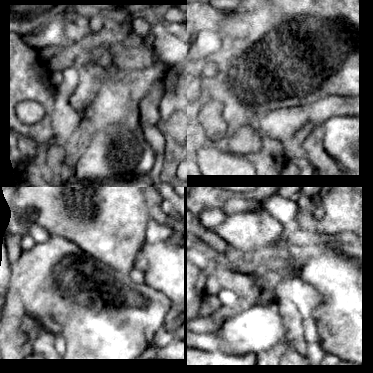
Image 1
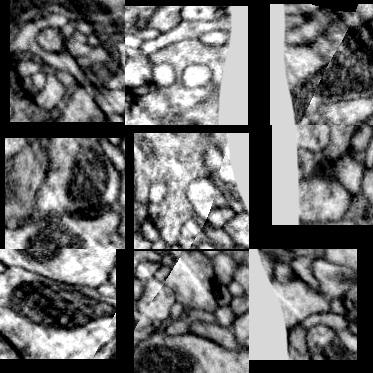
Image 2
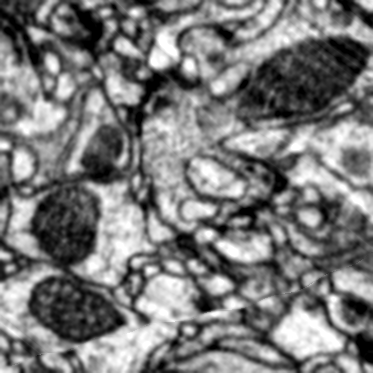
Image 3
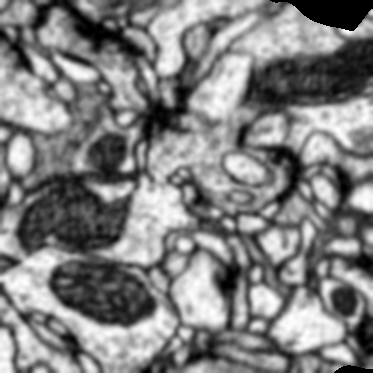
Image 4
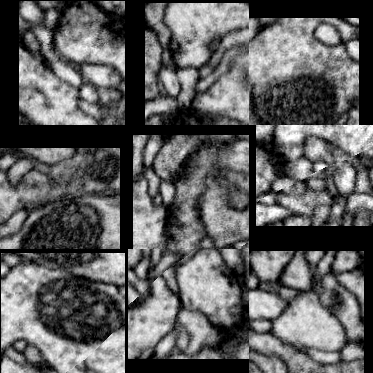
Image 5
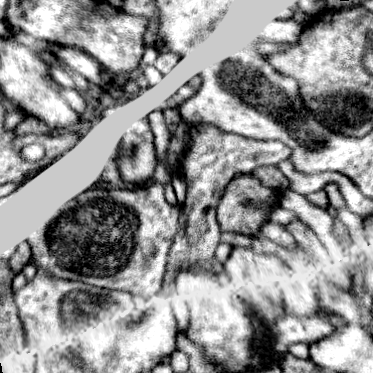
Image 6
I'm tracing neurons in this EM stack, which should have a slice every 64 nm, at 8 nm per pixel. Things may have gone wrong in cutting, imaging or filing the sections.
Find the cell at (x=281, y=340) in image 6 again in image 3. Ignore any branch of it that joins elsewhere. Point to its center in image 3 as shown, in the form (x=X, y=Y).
(x=272, y=305)

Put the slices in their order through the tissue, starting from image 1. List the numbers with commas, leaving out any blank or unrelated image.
1, 2, 3, 4, 5, 6

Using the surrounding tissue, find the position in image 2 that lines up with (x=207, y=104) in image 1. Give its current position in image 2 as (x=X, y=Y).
(x=206, y=141)

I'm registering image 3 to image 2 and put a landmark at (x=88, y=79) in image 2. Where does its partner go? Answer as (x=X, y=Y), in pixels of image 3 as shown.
(x=102, y=68)

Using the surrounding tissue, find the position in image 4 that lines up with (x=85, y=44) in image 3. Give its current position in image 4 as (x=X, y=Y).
(x=84, y=55)

